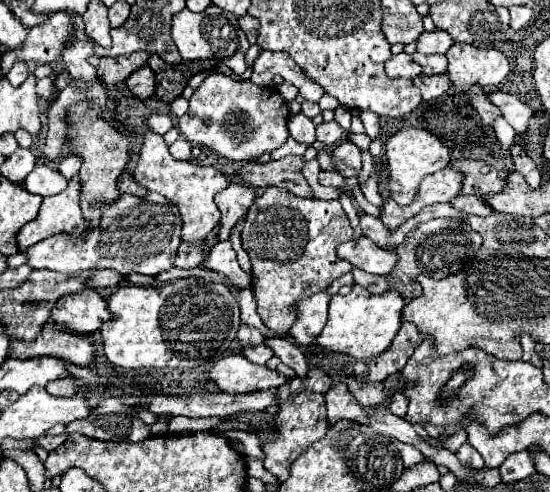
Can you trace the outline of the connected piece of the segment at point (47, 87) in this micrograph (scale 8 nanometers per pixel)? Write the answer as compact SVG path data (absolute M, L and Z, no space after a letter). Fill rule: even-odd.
M43 77L37 81L37 95L43 97L45 101L49 101L53 97L53 79L51 77Z

